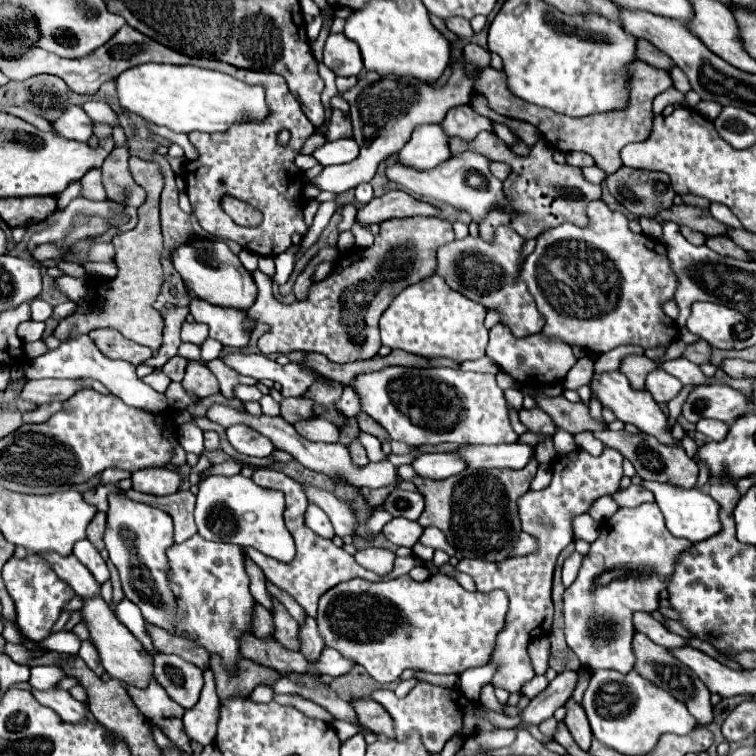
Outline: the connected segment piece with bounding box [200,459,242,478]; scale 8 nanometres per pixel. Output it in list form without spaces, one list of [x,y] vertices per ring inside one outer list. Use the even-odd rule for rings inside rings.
[[[230,459],[222,464],[212,465],[209,469],[200,474],[201,478],[209,475],[224,475],[234,476],[241,472],[242,465],[233,459]]]

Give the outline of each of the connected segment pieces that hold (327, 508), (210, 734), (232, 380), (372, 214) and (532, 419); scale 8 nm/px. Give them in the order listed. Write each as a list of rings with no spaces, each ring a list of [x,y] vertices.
[[[302,483],[302,489],[306,491],[308,501],[314,503],[314,505],[318,505],[330,517],[330,521],[332,521],[338,537],[352,535],[352,531],[356,527],[356,517],[354,517],[354,513],[350,511],[350,507],[344,501],[336,499],[330,491],[318,489],[318,487],[308,485],[308,483]]]
[[[210,669],[204,671],[204,679],[206,679],[206,683],[204,683],[198,705],[192,707],[190,711],[186,711],[186,715],[184,715],[184,729],[192,741],[198,741],[200,745],[210,745],[210,743],[214,743],[214,735],[216,735],[220,699],[216,695],[214,675]]]
[[[214,359],[214,361],[210,361],[208,367],[210,367],[212,373],[216,375],[216,379],[218,379],[218,383],[220,383],[220,389],[222,389],[222,394],[226,398],[235,398],[233,389],[238,383],[244,383],[244,385],[258,385],[256,379],[252,379],[252,377],[244,377],[244,375],[236,373],[232,367],[228,367],[226,363],[222,363],[222,359]]]
[[[394,189],[378,199],[372,199],[364,209],[358,211],[356,221],[360,225],[372,225],[382,223],[386,219],[406,219],[406,217],[438,217],[440,211],[426,203],[418,201],[412,195]]]
[[[540,407],[534,409],[520,409],[520,421],[526,423],[526,427],[532,433],[544,433],[544,435],[554,435],[558,431],[558,427],[554,425],[554,421],[550,419],[550,415],[546,415]]]

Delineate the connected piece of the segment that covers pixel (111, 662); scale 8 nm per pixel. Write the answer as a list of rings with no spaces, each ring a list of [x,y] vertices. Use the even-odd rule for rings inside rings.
[[[100,595],[84,599],[80,611],[82,611],[82,623],[88,627],[90,641],[94,641],[94,647],[108,675],[114,679],[122,679],[124,683],[134,683],[136,687],[146,687],[152,677],[152,657],[142,649],[140,641],[116,619],[116,615],[110,611],[104,599]]]

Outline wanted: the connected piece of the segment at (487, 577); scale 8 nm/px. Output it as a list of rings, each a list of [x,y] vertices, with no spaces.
[[[604,449],[600,457],[592,457],[586,451],[578,451],[570,457],[560,457],[552,463],[554,479],[550,487],[542,491],[528,491],[518,501],[518,515],[522,523],[522,531],[536,537],[538,549],[524,557],[512,557],[508,561],[482,561],[482,559],[462,559],[456,565],[456,571],[468,573],[474,581],[478,591],[488,593],[494,589],[504,589],[510,597],[510,611],[506,617],[506,627],[498,635],[496,651],[492,663],[498,665],[494,675],[494,687],[502,687],[510,693],[522,693],[524,683],[528,683],[536,673],[530,663],[526,645],[530,639],[548,635],[552,627],[552,575],[556,567],[556,557],[560,551],[572,543],[572,519],[574,515],[588,513],[592,503],[598,497],[612,495],[620,487],[622,479],[622,461],[624,457],[616,449]]]

